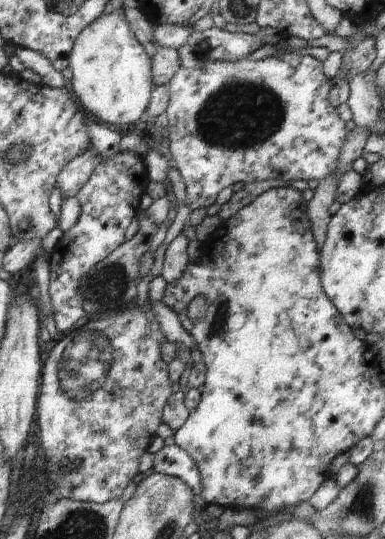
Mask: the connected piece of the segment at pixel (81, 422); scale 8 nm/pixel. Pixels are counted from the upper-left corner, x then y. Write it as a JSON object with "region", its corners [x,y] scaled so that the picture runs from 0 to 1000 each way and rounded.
{"region":[[[382,560],[382,568],[361,571],[356,564],[335,568],[335,575],[319,575],[314,583],[299,579],[273,590],[236,590],[221,609],[205,609],[200,616],[184,616],[179,627],[164,638],[148,638],[132,653],[127,664],[117,668],[112,683],[112,716],[106,716],[106,735],[101,735],[101,794],[106,794],[106,827],[122,846],[122,898],[138,898],[138,917],[153,928],[205,928],[205,931],[252,931],[252,935],[278,935],[294,928],[314,928],[325,905],[335,894],[366,879],[361,876],[361,850],[382,839],[387,824],[408,809],[408,794],[423,787],[423,757],[455,731],[455,712],[444,705],[439,690],[439,672],[423,664],[423,642],[439,635],[439,627],[423,616],[423,605],[408,590],[408,583],[392,571],[397,564]]]}

